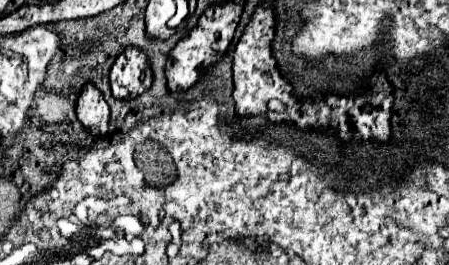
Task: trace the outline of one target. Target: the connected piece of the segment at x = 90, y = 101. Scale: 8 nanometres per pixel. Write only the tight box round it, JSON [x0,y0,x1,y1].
[77,83,109,137]

